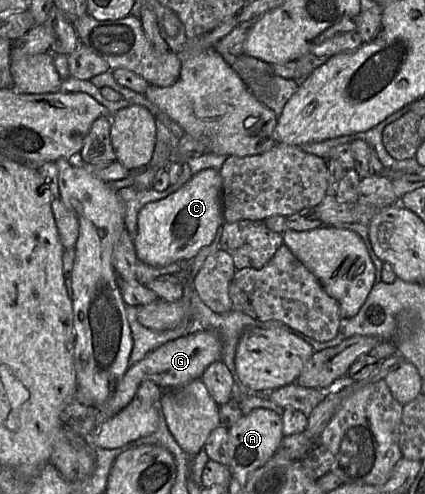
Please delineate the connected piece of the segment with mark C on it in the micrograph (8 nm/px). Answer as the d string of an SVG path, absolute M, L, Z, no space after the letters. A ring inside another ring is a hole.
M208 168L194 174L186 184L166 198L146 204L139 211L137 234L133 240L138 260L152 266L165 266L195 257L200 249L212 243L217 229L224 224L221 196L220 171Z

